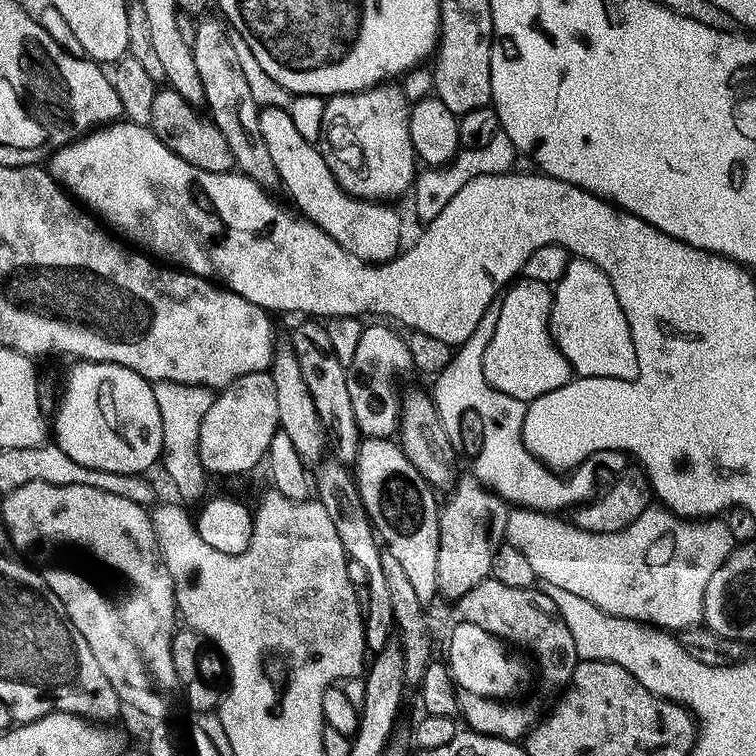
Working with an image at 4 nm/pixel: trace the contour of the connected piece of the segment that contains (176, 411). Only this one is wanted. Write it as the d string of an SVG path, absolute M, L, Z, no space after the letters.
M159 381L154 386L154 398L158 403L159 414L163 422L162 465L164 464L181 498L190 504L201 501L200 496L204 492L204 484L208 479L198 455L201 420L214 399L213 392L211 393L206 388L209 387L193 388L177 381Z

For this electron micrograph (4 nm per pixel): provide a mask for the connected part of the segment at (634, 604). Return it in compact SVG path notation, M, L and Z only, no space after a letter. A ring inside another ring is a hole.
M649 506L637 520L628 528L623 528L620 532L587 532L581 528L577 528L575 523L564 520L555 520L555 515L549 514L544 510L535 508L513 507L508 513L508 521L506 522L504 539L516 550L520 550L526 556L527 561L534 568L534 574L537 581L544 584L553 584L554 586L562 586L562 590L570 590L570 594L578 594L578 598L586 598L586 602L590 602L594 606L598 606L604 612L608 612L611 616L621 616L627 620L639 620L642 624L650 624L657 628L665 630L683 630L699 625L704 618L704 595L706 594L706 586L710 582L710 578L714 578L714 570L718 570L718 566L722 566L722 562L726 562L726 558L732 552L734 541L725 521L720 518L685 518L676 515L675 512L669 512L663 506Z

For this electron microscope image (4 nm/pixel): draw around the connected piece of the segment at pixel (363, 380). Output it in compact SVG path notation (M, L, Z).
M368 324L362 334L362 342L358 342L358 350L354 350L354 358L346 364L346 390L350 394L350 406L354 406L354 418L361 433L368 438L388 438L397 431L400 422L401 393L396 393L396 372L409 370L412 363L407 339L399 336L392 328L384 324Z

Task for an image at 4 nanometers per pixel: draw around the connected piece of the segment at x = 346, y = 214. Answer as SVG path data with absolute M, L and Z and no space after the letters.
M287 107L264 108L262 112L264 145L270 150L279 183L288 187L291 203L318 227L332 235L346 251L364 261L389 261L397 255L400 244L400 216L380 202L369 202L348 195L324 161L323 151L298 134Z

